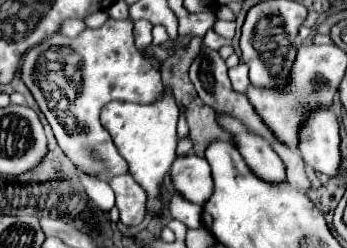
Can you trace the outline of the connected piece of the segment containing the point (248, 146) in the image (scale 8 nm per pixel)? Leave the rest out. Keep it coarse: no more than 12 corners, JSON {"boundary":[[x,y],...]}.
{"boundary":[[222,118],[238,152],[264,182],[286,182],[284,162],[234,118]]}

